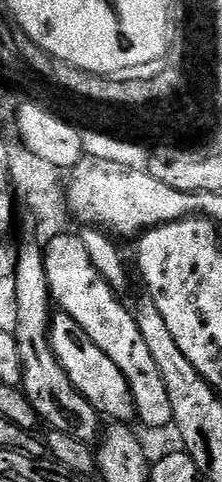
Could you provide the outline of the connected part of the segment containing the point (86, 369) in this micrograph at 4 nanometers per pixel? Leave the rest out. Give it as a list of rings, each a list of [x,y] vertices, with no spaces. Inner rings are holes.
[[[57,311],[53,315],[48,337],[52,343],[54,354],[58,358],[58,362],[62,362],[62,368],[66,370],[70,382],[74,382],[74,386],[86,398],[86,402],[90,402],[90,406],[94,406],[94,410],[99,412],[101,417],[112,422],[136,420],[136,406],[130,392],[130,382],[126,382],[126,374],[122,374],[122,370],[118,370],[118,366],[114,366],[114,361],[103,350],[98,350],[98,346],[94,346],[94,342],[90,342],[90,338],[82,330],[82,326],[78,326],[78,322],[74,322],[74,318],[70,318],[70,314]]]

